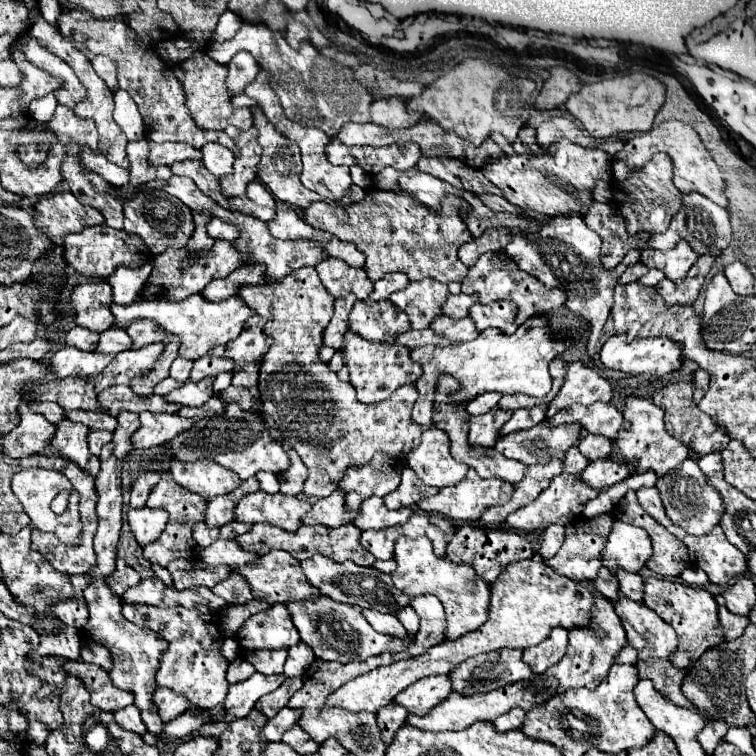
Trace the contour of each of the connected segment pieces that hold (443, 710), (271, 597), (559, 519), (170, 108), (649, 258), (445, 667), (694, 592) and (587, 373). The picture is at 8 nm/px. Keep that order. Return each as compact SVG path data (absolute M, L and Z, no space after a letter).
M549 679L549 681L539 681L541 685L541 693L535 693L529 689L529 683L527 681L521 681L521 683L513 683L509 687L501 687L497 691L489 691L489 693L479 693L479 695L469 695L469 697L463 697L463 695L457 695L455 691L449 693L449 697L445 701L441 701L441 705L435 705L433 709L429 709L429 713L425 717L415 717L413 713L407 713L407 725L411 727L417 727L417 729L423 729L423 731L457 731L457 729L465 729L469 725L473 725L475 721L491 721L495 717L499 717L501 713L513 709L513 707L521 707L521 709L531 709L533 705L541 705L543 701L547 701L549 697L555 695L555 681Z
M273 549L265 555L257 555L255 561L249 561L249 563L241 565L237 569L237 573L241 573L241 577L245 577L245 581L249 581L249 585L253 589L253 597L267 601L269 605L301 601L301 599L309 599L309 597L319 595L319 591L305 581L303 573L301 573L301 567L299 567L299 561L293 559L287 551Z
M561 473L553 479L553 483L535 499L531 501L529 505L513 511L507 519L505 519L505 525L509 529L521 529L521 531L537 531L537 529L545 529L549 523L559 523L559 525L569 525L573 523L579 515L581 515L581 509L585 507L585 503L589 499L595 499L599 495L599 491L587 487L579 477L575 475L567 475L567 473Z
M73 9L67 11L59 17L59 31L77 43L87 43L87 49L91 53L101 53L107 55L115 65L117 65L117 77L119 77L119 87L129 91L131 97L135 99L143 119L145 119L145 129L147 129L147 139L163 142L189 143L193 147L203 147L209 141L221 143L229 147L235 155L239 155L237 145L223 133L215 131L215 135L209 131L203 131L195 125L187 105L185 105L185 93L181 89L181 83L173 75L171 65L161 61L155 51L145 45L133 29L125 21L117 19L97 19L89 11L83 9Z
M679 241L675 249L665 253L651 247L641 251L641 263L645 263L649 269L661 269L673 283L681 283L697 259L699 255L691 249L687 241Z
M541 557L511 563L491 587L489 619L485 625L481 625L481 629L473 633L465 633L465 637L459 637L453 641L445 639L443 643L429 647L425 653L417 657L403 659L385 667L377 667L367 675L351 679L349 683L333 691L327 697L325 705L343 707L353 713L359 713L359 711L377 713L383 705L393 701L395 695L401 693L405 687L429 675L449 675L451 669L455 669L461 661L469 657L491 653L503 647L527 649L527 647L539 645L557 627L563 627L567 631L577 627L587 627L591 623L591 609L593 609L591 591L577 581L555 575L555 571L549 569L541 561Z
M647 577L643 603L677 631L679 647L669 659L677 669L687 669L693 661L697 661L703 655L703 651L723 641L723 629L719 627L719 621L717 621L717 603L713 595L707 593L705 589L695 589L681 581Z
M575 361L567 365L565 381L557 393L557 397L549 403L547 417L553 417L557 411L581 403L591 405L595 401L609 401L611 399L611 385L607 379L603 379L597 371L591 367L585 367L583 363Z

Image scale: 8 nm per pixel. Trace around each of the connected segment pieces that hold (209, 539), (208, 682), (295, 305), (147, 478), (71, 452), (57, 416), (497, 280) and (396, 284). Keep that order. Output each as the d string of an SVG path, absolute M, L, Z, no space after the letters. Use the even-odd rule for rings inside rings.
M205 523L193 525L193 539L197 541L197 545L207 547L207 545L211 545L217 537L219 537L219 529L209 529Z
M123 603L123 617L139 627L147 627L159 633L163 639L169 641L169 649L162 654L157 673L159 687L177 691L197 707L207 709L223 703L229 685L225 679L229 661L221 655L221 643L225 635L221 629L221 621L217 617L209 617L185 607L157 609L149 605L129 605L129 603Z
M301 267L283 277L283 281L243 285L237 295L255 309L257 315L267 319L265 335L271 337L273 343L263 355L261 369L259 362L249 363L233 375L233 386L257 385L263 411L275 421L279 435L299 453L309 469L309 477L303 485L307 497L331 495L349 465L365 465L377 451L389 453L391 457L403 457L419 445L421 427L411 419L413 405L419 397L415 385L397 389L383 403L365 405L357 401L353 385L339 381L319 359L323 329L333 315L335 299L323 287L315 267ZM341 431L341 441L327 449L327 443L331 443Z
M143 473L139 475L139 479L133 483L131 487L131 507L139 509L139 507L145 507L145 501L147 501L147 495L149 491L161 481L161 475L159 473Z
M65 419L63 425L57 426L51 443L55 448L61 450L61 455L65 459L71 460L83 471L87 471L91 477L95 477L97 471L100 470L100 459L89 451L87 431L89 429L85 425L71 423L71 421Z
M33 403L31 409L45 415L53 425L57 425L59 421L65 419L65 411L57 403Z
M485 253L473 267L469 268L467 277L462 281L461 290L466 294L477 294L480 303L489 303L493 299L513 301L517 305L515 323L519 325L535 315L543 315L543 313L549 313L551 309L561 307L567 299L567 295L561 289L547 289L541 281L537 281L537 277L521 271L507 255L503 257L501 253ZM493 261L497 261L495 267L493 267Z
M389 273L389 275L385 275L383 279L379 279L379 281L375 283L375 289L373 289L373 293L371 293L371 299L375 299L375 301L389 299L391 293L401 291L401 289L405 289L407 285L409 285L409 279L407 279L403 273Z

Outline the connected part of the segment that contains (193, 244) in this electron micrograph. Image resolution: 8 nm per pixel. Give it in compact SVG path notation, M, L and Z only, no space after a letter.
M193 213L193 217L195 217L195 233L193 233L193 237L191 237L191 241L189 241L189 249L193 251L203 251L203 249L211 249L211 245L215 243L209 235L207 235L207 231L205 231L205 225L209 223L209 215L201 215L201 213Z

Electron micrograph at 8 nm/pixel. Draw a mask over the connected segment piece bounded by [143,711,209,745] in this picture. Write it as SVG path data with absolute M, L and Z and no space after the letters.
M195 711L195 713L183 713L181 717L175 717L173 721L167 721L163 723L163 729L159 735L153 735L153 733L145 733L143 735L143 741L149 743L149 745L155 745L157 741L163 741L163 739L179 739L179 737L185 737L187 733L193 733L197 731L203 723L207 723L207 713L205 711Z

